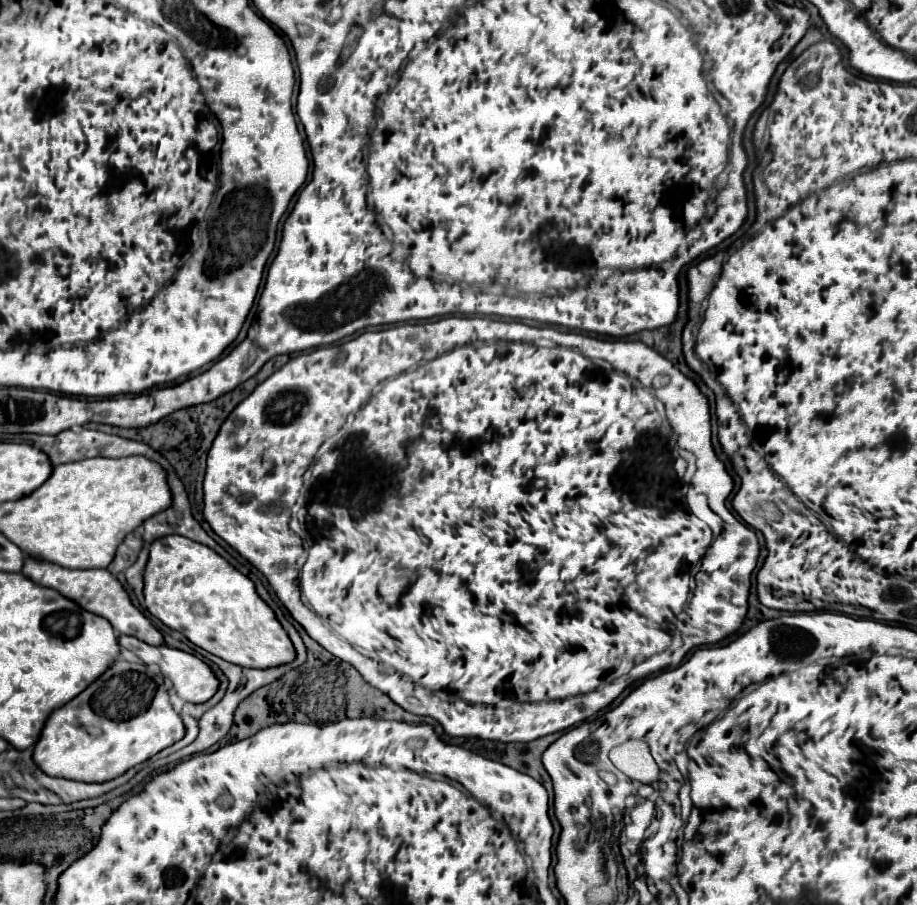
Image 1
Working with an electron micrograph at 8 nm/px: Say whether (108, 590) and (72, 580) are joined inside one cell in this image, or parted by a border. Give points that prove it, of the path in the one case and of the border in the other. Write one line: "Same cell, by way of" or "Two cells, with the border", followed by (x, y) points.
Same cell, by way of (92, 577)

